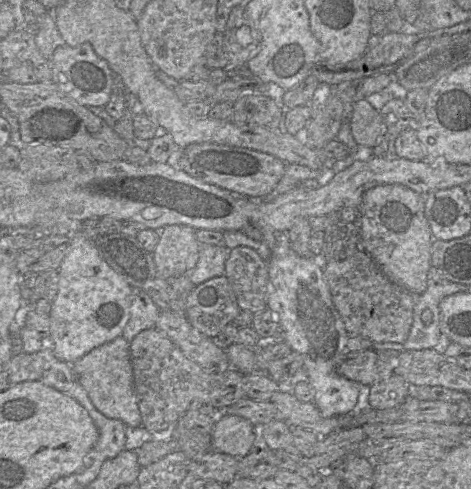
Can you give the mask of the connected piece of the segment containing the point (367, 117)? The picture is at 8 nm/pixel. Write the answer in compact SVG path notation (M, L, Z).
M366 99L354 102L349 120L352 135L359 145L373 149L384 134L382 115Z

